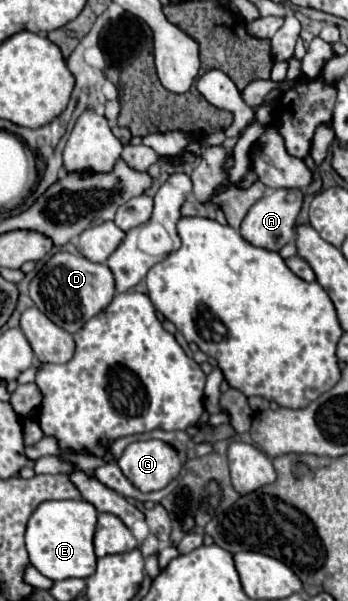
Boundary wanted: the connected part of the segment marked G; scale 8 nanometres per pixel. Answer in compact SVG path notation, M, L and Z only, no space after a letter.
M146 439L130 443L118 459L118 467L132 485L142 493L150 493L164 489L172 479L176 479L182 463L172 445L158 439Z

